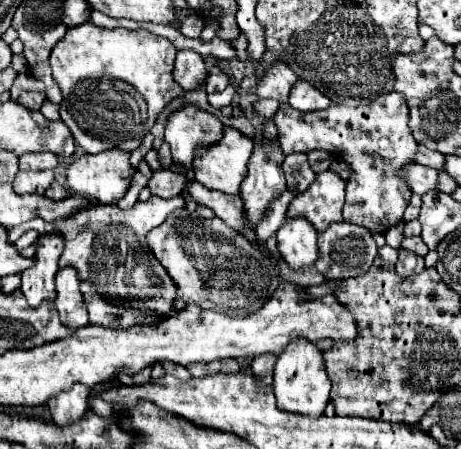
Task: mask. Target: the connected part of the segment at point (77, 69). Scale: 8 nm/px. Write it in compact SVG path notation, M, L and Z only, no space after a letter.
M82 23L72 27L68 35L52 49L50 67L52 77L62 91L60 119L72 131L76 143L86 153L102 153L108 149L120 149L132 153L142 139L150 133L156 117L174 99L182 97L184 89L172 79L176 49L168 39L156 37L148 31L128 31L128 29L104 29L94 23Z

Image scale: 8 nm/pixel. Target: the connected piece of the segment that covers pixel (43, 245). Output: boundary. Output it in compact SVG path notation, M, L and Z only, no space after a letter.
M56 233L40 235L36 241L36 265L22 273L20 291L30 307L38 307L42 301L56 299L54 277L58 273L58 259L62 255L64 239Z

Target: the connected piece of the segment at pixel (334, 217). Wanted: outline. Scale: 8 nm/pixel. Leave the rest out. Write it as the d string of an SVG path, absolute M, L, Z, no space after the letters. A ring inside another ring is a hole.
M322 171L306 191L292 199L288 217L304 217L322 233L330 223L342 221L344 195L346 181L334 171Z

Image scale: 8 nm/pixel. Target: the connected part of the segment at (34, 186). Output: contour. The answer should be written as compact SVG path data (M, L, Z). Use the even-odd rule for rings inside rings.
M18 171L14 191L18 195L24 195L24 193L44 195L44 191L52 181L54 181L54 171Z

